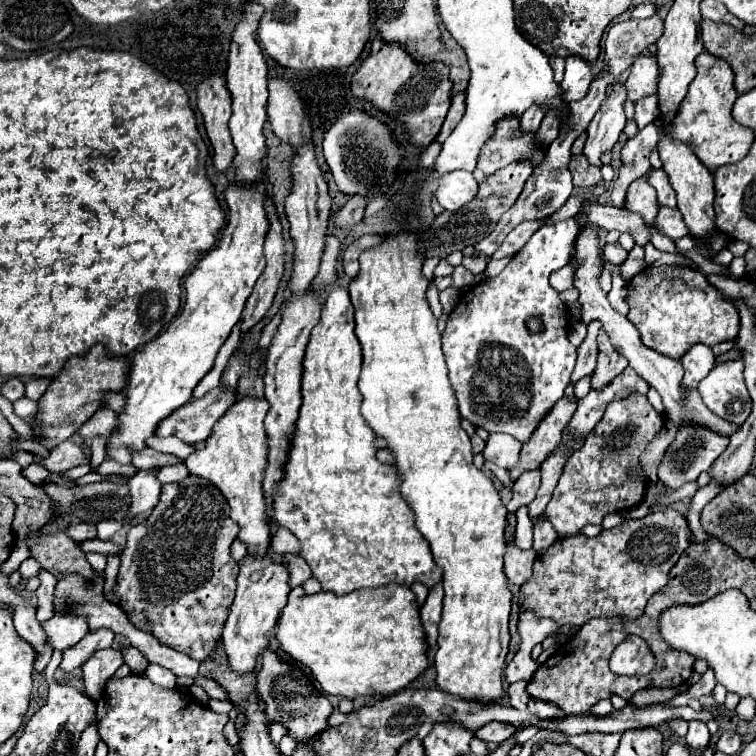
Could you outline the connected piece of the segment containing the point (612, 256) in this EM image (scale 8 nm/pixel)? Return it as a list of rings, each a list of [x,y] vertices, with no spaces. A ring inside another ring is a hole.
[[[620,243],[606,245],[606,247],[602,249],[602,253],[604,253],[604,259],[610,261],[610,263],[614,263],[614,265],[622,265],[622,263],[626,261],[626,257],[628,257],[628,251],[622,249]]]

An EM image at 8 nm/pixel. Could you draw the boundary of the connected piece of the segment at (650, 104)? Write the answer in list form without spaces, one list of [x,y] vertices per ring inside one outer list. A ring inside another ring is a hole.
[[[650,95],[650,97],[644,97],[636,103],[636,125],[638,129],[644,129],[648,123],[654,123],[658,119],[658,99],[656,95]]]

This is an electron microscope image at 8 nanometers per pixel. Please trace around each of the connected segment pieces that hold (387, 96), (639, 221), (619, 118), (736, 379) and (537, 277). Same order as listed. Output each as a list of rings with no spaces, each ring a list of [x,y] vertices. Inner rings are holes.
[[[388,43],[378,53],[366,57],[360,69],[354,73],[352,95],[372,101],[380,111],[388,115],[398,115],[406,125],[414,145],[430,145],[438,135],[452,103],[452,81],[448,73],[450,69],[444,63],[420,63],[412,59],[400,45]]]
[[[584,205],[582,211],[588,217],[588,223],[592,223],[594,227],[606,229],[606,231],[620,231],[620,233],[628,233],[634,237],[636,245],[646,245],[650,241],[650,229],[648,223],[632,211],[626,209],[616,209],[612,205]]]
[[[618,81],[610,95],[606,97],[604,105],[598,109],[594,115],[592,123],[588,125],[588,141],[584,147],[584,155],[592,165],[602,167],[600,155],[606,149],[612,149],[614,143],[618,141],[624,125],[626,125],[626,115],[624,115],[624,103],[626,103],[626,89],[624,83]]]
[[[742,361],[716,363],[712,371],[700,381],[700,395],[704,405],[718,417],[742,425],[752,409],[752,399],[744,385]]]
[[[572,219],[542,227],[498,277],[480,281],[450,313],[442,351],[458,397],[458,411],[472,425],[488,433],[508,433],[524,443],[548,409],[564,397],[576,365],[576,347],[568,341],[568,307],[550,287],[548,277],[568,263],[578,233]],[[532,315],[544,317],[544,331],[534,335],[526,329],[526,319]]]

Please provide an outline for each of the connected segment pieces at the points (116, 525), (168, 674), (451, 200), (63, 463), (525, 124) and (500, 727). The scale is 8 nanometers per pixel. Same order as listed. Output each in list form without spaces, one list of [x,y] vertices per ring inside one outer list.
[[[105,519],[97,524],[97,537],[103,541],[110,541],[110,538],[122,527],[122,523],[113,519]]]
[[[150,663],[144,671],[150,681],[154,681],[156,685],[162,685],[162,687],[176,687],[176,675],[168,669],[164,669],[162,665],[156,665],[156,663]]]
[[[452,171],[452,173],[446,173],[444,177],[440,177],[436,197],[438,197],[438,203],[446,211],[458,211],[462,205],[472,201],[472,197],[476,197],[476,193],[478,193],[478,183],[472,177],[472,173]]]
[[[66,441],[62,445],[56,445],[54,451],[50,451],[50,457],[46,461],[42,461],[42,465],[50,471],[50,473],[64,473],[76,465],[88,465],[90,459],[82,453],[82,447],[76,443]]]
[[[532,105],[532,109],[528,109],[522,117],[520,117],[520,129],[522,131],[536,131],[540,121],[544,117],[544,107],[542,105]]]
[[[492,721],[492,723],[486,723],[484,727],[480,727],[476,731],[476,737],[482,739],[482,741],[496,741],[496,743],[502,743],[506,741],[508,737],[514,735],[514,727],[508,725],[508,723],[498,723],[498,721]]]

